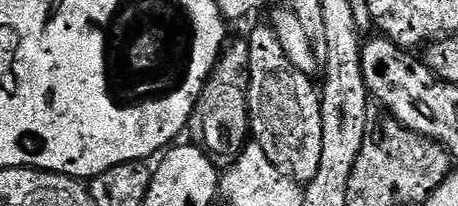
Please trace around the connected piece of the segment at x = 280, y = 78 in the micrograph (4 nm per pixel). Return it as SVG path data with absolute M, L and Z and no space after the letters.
M268 25L259 26L252 30L249 44L245 46L247 54L246 96L248 98L249 124L252 137L260 144L267 160L284 177L289 177L298 184L308 184L317 174L321 160L322 144L322 110L320 93L312 84L313 80L301 73L288 60L275 31Z

